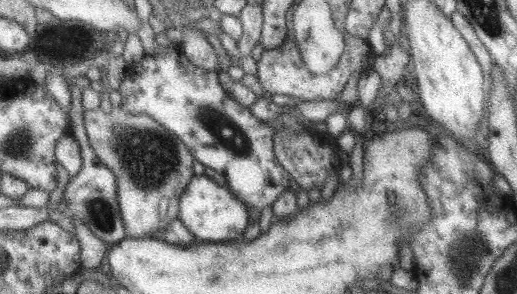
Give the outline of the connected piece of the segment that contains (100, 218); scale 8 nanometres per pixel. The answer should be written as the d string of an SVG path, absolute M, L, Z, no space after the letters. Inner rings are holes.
M67 82L70 92L70 107L68 108L68 120L70 124L71 134L78 142L79 154L81 156L81 170L72 176L66 183L60 201L57 205L57 212L67 216L73 222L74 218L78 218L81 224L84 224L91 234L100 238L103 242L116 243L124 236L123 223L119 214L116 201L116 184L115 177L109 169L101 165L97 161L97 156L93 152L83 126L83 107L81 107L80 88L73 83Z

